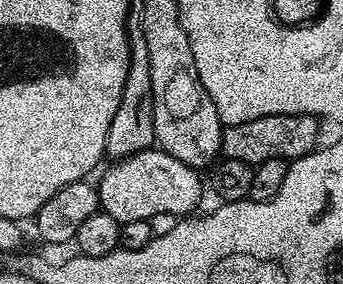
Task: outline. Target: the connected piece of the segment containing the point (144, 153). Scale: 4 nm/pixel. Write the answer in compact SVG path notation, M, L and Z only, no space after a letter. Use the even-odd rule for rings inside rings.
M162 149L139 150L137 154L131 154L129 158L121 158L111 163L112 167L101 176L98 181L98 193L100 196L100 210L111 216L116 222L129 222L130 220L157 220L163 214L180 214L176 216L188 216L200 202L206 186L200 183L200 178L193 167L182 164L174 156L170 156Z

